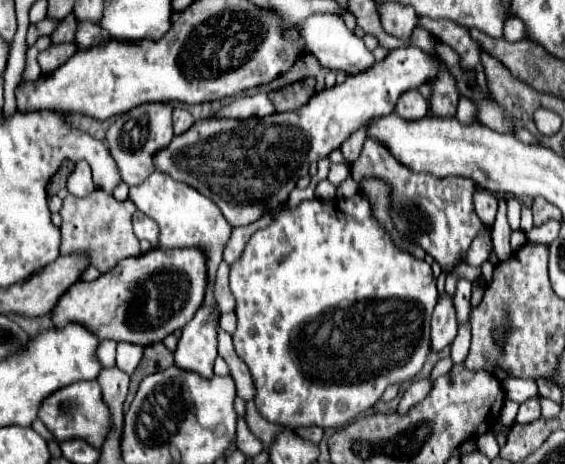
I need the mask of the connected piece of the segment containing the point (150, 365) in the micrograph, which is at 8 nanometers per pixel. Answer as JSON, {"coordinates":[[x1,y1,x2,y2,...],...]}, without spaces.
{"coordinates":[[154,343,154,345,148,345,144,347,144,357,140,361,140,365,136,367,136,371,132,373,132,383,130,383,130,391,128,391,128,397,124,401,124,411,128,411,134,395,136,395,136,389,140,385,140,381,146,377,146,375,152,375,152,373,158,373,158,371,164,371,168,367,172,367,172,351,164,345,164,343]]}

